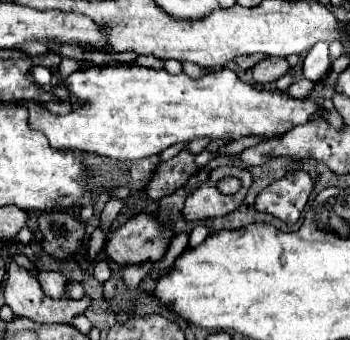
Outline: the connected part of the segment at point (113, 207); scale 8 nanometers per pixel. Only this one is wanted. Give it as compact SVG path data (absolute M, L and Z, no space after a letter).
M110 199L105 205L100 217L100 228L104 232L107 233L112 229L122 205L122 201L118 199Z

